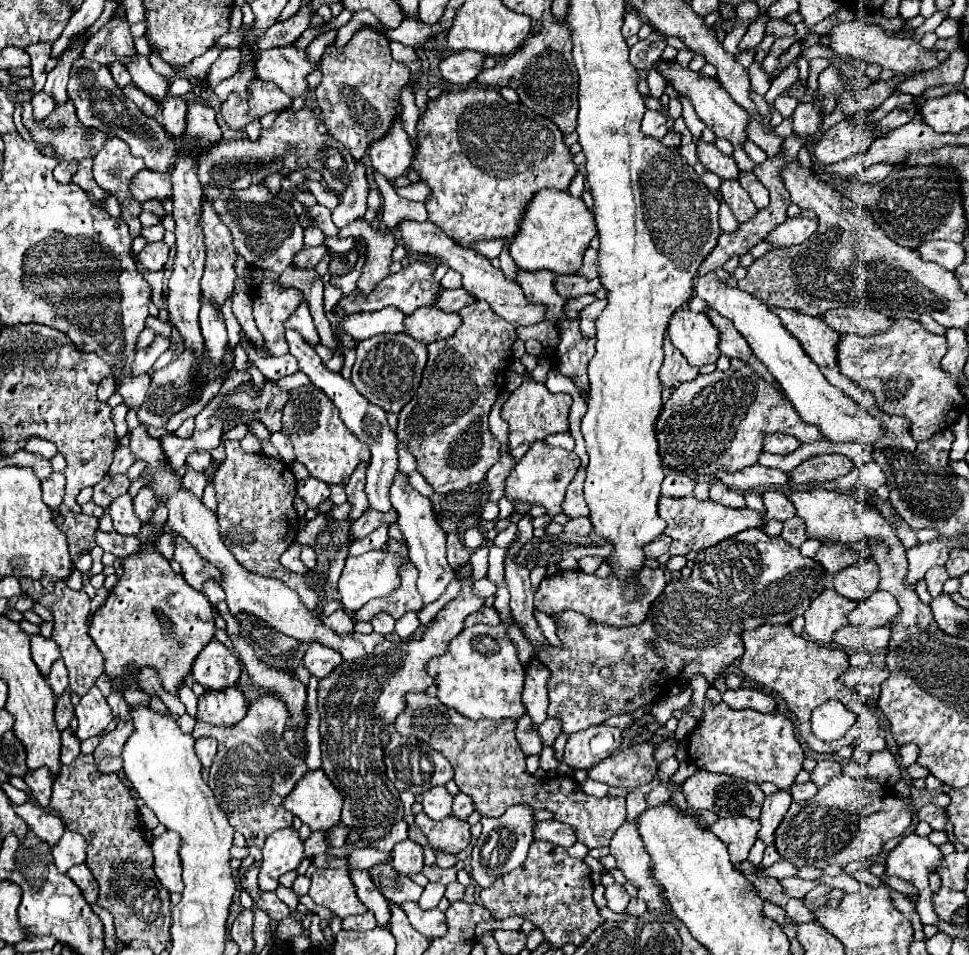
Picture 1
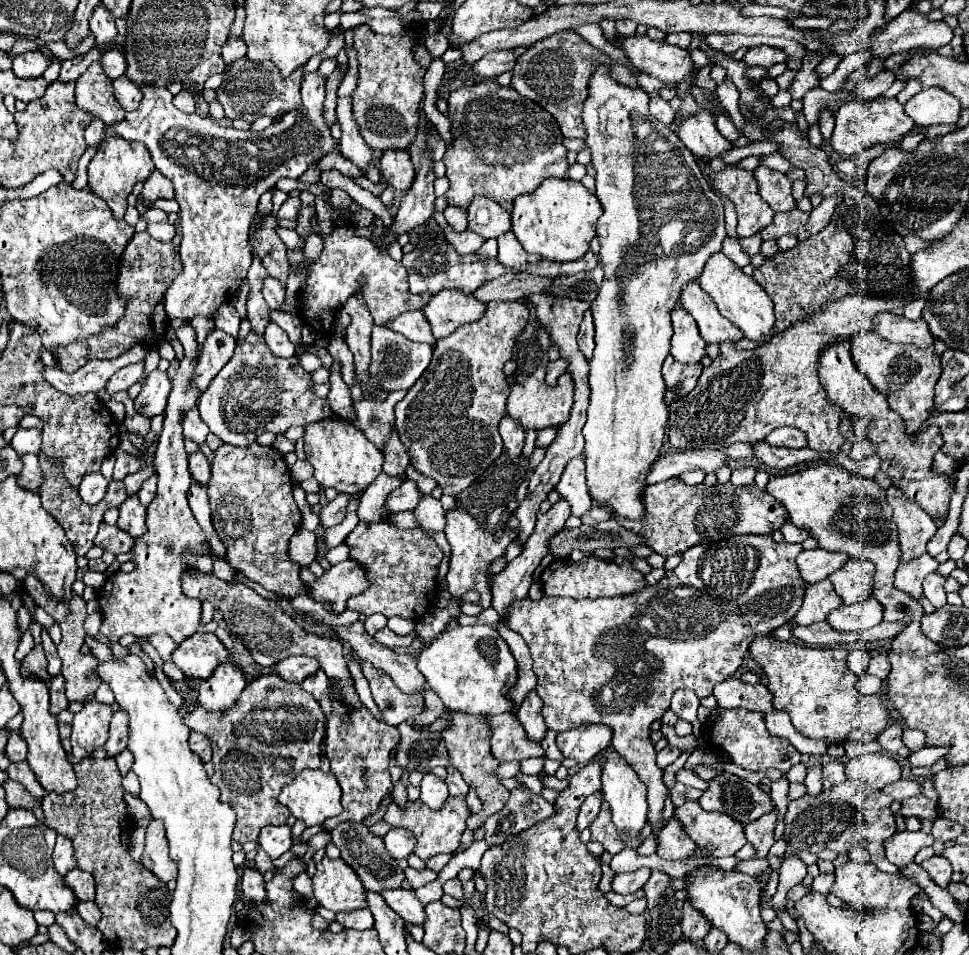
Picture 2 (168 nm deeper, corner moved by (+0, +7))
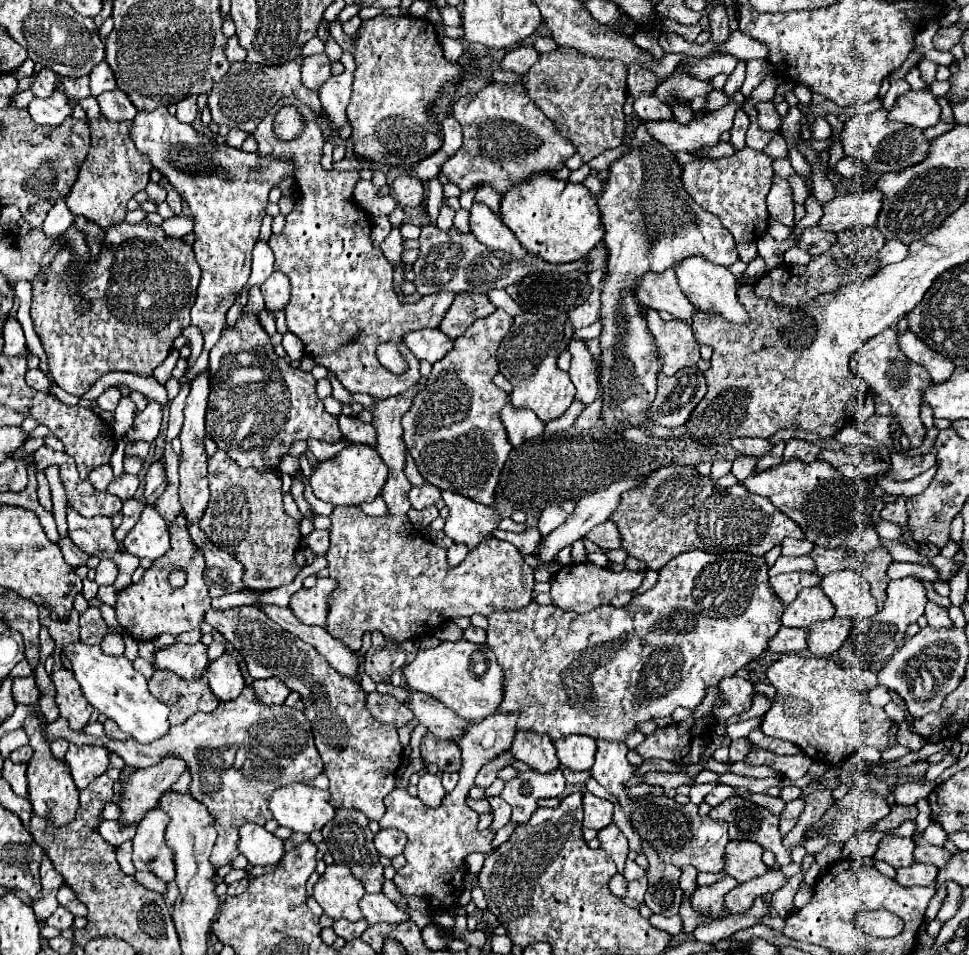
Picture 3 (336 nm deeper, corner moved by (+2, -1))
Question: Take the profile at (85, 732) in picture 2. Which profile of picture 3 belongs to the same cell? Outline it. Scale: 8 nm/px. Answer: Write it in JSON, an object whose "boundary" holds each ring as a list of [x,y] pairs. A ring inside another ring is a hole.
{"boundary":[[[71,742],[65,754],[65,762],[69,764],[71,776],[79,790],[109,768],[107,750],[103,746],[87,746],[87,744],[77,746]]]}

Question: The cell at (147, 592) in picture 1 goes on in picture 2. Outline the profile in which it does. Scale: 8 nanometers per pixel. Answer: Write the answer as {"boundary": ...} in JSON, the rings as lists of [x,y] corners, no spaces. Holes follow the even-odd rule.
{"boundary":[[[183,326],[177,330],[177,338],[185,348],[185,358],[179,364],[175,374],[173,390],[169,394],[169,404],[165,410],[165,424],[159,436],[157,452],[155,452],[155,472],[159,476],[155,500],[147,508],[147,536],[137,538],[133,546],[133,560],[139,564],[133,572],[117,572],[111,574],[105,586],[99,590],[97,602],[103,612],[101,634],[109,642],[119,642],[123,634],[135,634],[137,638],[149,638],[155,632],[167,632],[177,644],[195,634],[201,624],[201,606],[199,600],[187,598],[181,590],[181,576],[191,570],[191,566],[183,560],[183,552],[191,554],[209,554],[207,538],[203,536],[197,520],[191,516],[191,508],[187,504],[187,488],[191,486],[191,474],[187,468],[187,452],[183,448],[183,410],[193,408],[197,402],[197,388],[193,386],[193,368],[197,362],[197,342],[195,330],[191,326]],[[205,544],[205,552],[195,552],[197,546]]]}

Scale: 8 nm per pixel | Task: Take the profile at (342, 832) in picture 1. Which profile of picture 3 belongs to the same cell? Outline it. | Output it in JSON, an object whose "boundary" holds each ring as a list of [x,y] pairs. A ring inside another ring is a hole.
{"boundary":[[[239,606],[239,608],[229,608],[229,610],[215,610],[209,608],[205,612],[205,622],[209,622],[217,632],[221,632],[245,658],[247,670],[253,678],[279,678],[283,680],[289,690],[299,692],[307,704],[305,714],[309,716],[313,724],[313,736],[315,744],[319,750],[319,756],[323,758],[325,764],[325,774],[329,778],[329,792],[331,792],[331,804],[335,808],[345,808],[345,810],[357,810],[363,812],[369,820],[379,822],[385,814],[385,804],[383,798],[393,792],[395,788],[395,770],[401,764],[403,758],[403,748],[397,738],[397,730],[393,724],[377,724],[373,716],[369,716],[369,710],[365,706],[365,692],[357,682],[351,682],[345,676],[339,676],[327,660],[309,644],[303,640],[297,640],[297,636],[285,632],[279,624],[275,624],[265,612],[257,606]]]}

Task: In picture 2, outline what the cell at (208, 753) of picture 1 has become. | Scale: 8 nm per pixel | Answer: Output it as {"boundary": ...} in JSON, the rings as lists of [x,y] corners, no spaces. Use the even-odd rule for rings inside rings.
{"boundary":[[[191,732],[189,744],[191,744],[191,752],[195,752],[203,762],[211,762],[211,742],[207,740],[207,736],[201,736],[199,732]]]}

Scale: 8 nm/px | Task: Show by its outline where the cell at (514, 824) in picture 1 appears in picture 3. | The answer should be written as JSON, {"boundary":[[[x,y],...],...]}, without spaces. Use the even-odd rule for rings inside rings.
{"boundary":[[[521,772],[515,780],[507,782],[501,798],[511,806],[511,824],[527,824],[531,814],[537,810],[537,800],[539,800],[539,788],[535,786],[539,780],[543,780],[543,774],[539,772]]]}

